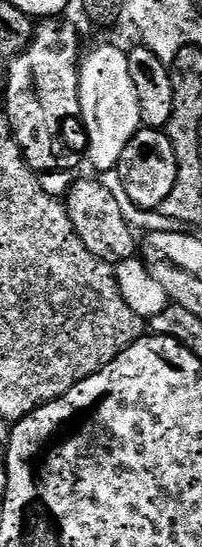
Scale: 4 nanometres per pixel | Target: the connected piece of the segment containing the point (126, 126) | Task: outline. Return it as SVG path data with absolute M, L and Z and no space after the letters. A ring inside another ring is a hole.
M97 46L81 59L79 76L79 113L89 137L87 162L97 172L116 170L124 149L143 126L139 92L131 76L128 53L117 46Z

